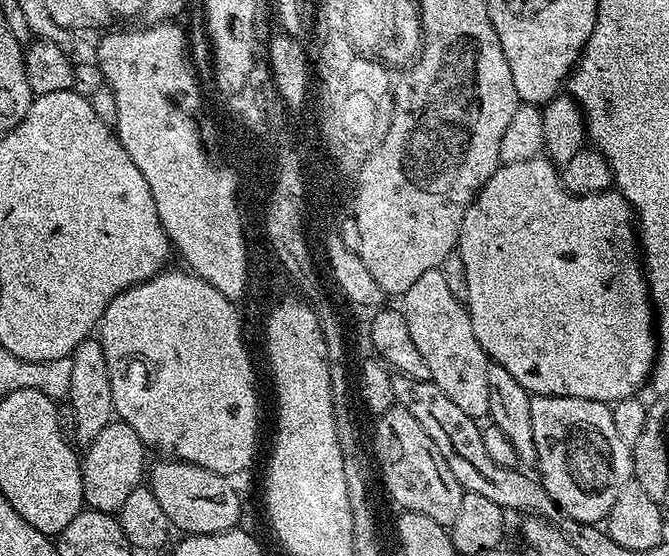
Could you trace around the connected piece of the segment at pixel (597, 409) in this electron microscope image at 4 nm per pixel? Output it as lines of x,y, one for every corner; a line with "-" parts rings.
533,395
530,402
530,422
534,430
536,447
535,467
540,468
539,483
550,494
550,498
560,507
561,513
569,520
583,524
599,525
607,521
610,510
622,494
626,485
633,483
632,449
618,434
609,405
586,398
569,396

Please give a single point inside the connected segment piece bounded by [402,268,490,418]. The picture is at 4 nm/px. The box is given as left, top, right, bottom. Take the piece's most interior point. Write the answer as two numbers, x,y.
439,323

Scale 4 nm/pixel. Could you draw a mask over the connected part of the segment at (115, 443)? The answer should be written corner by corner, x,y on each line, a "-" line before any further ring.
116,418
83,451
80,473
85,505
93,512
119,513
122,502
126,502
126,498
130,498
130,494
134,494
134,490
141,487
146,476
146,445
142,438
130,425

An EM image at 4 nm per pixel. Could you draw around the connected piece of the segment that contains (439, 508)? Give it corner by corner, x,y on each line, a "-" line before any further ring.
399,406
382,414
375,423
376,460
380,463
380,476
389,498
397,504
397,509
426,514
426,518
434,518
443,528
451,529
454,518
458,518
458,510
462,510
465,490
458,478
454,478
450,466
446,466
446,458
442,458
430,434

